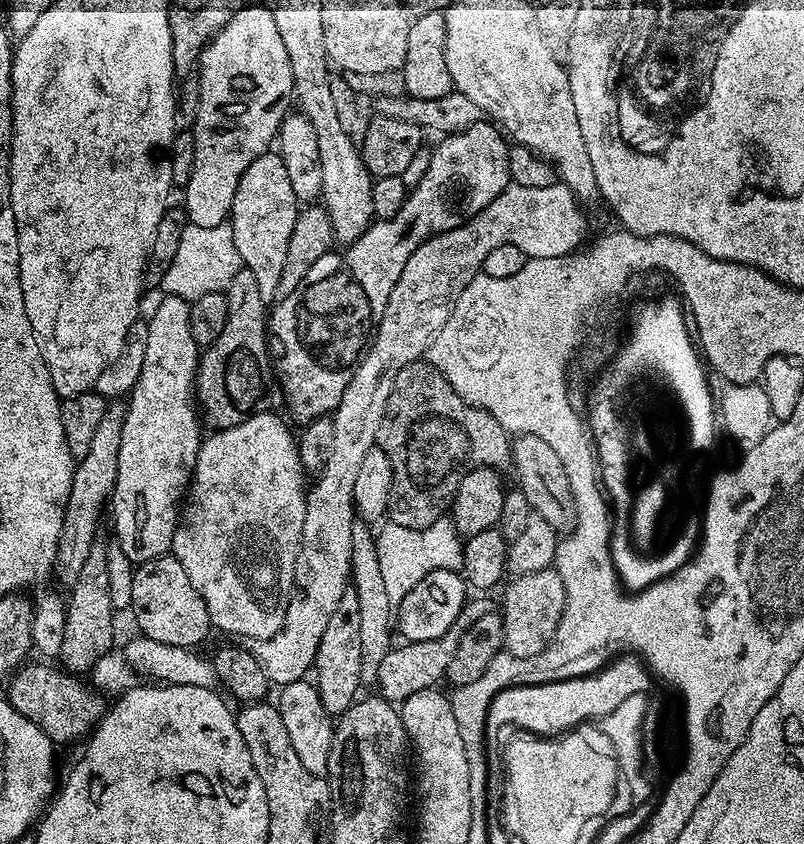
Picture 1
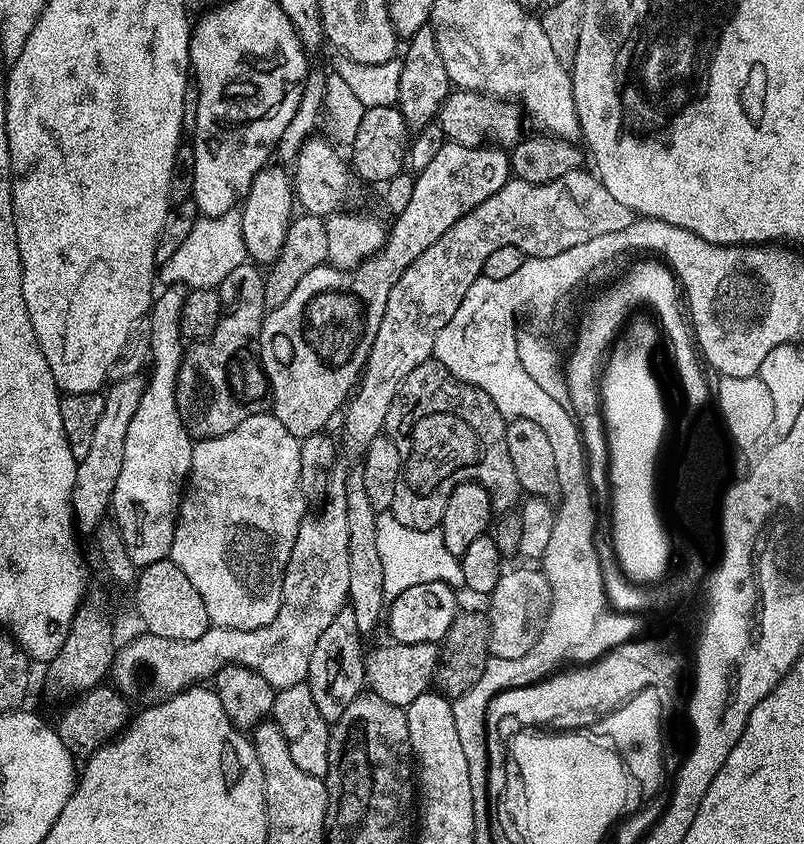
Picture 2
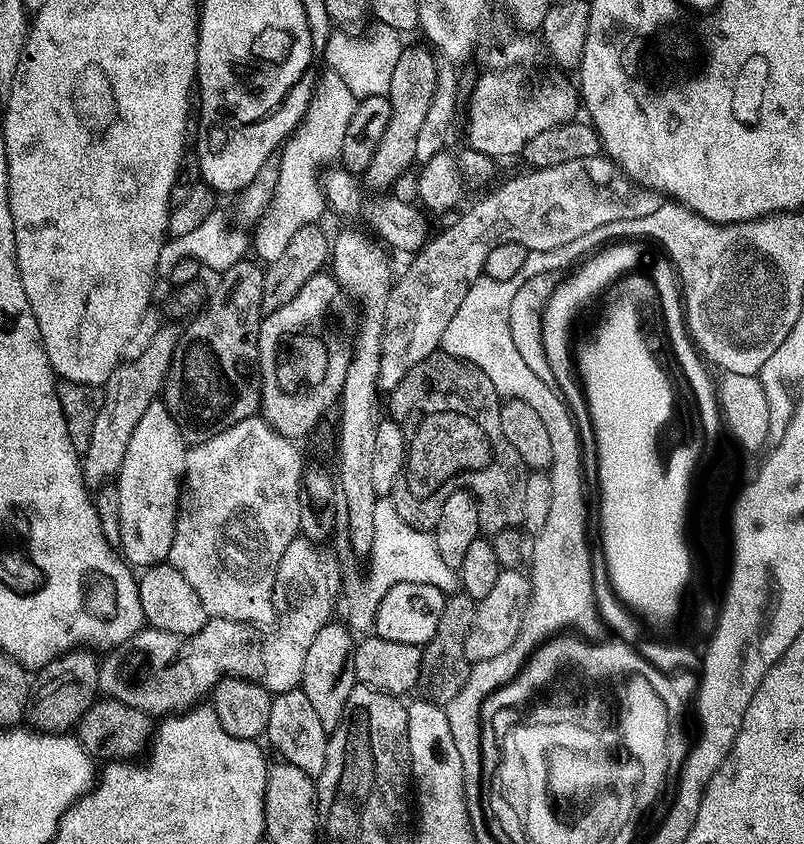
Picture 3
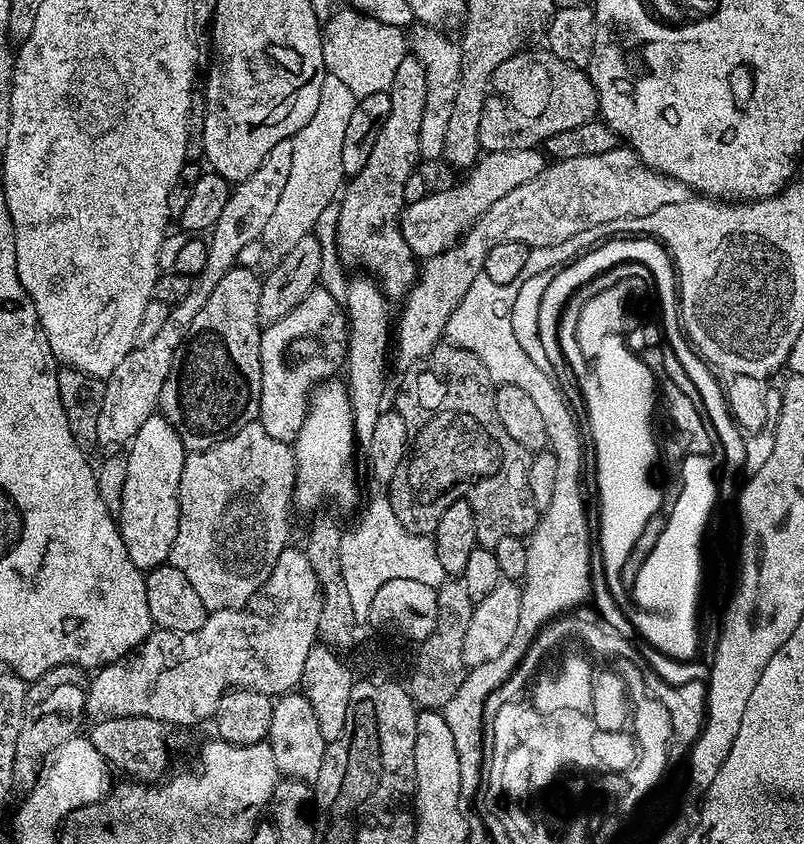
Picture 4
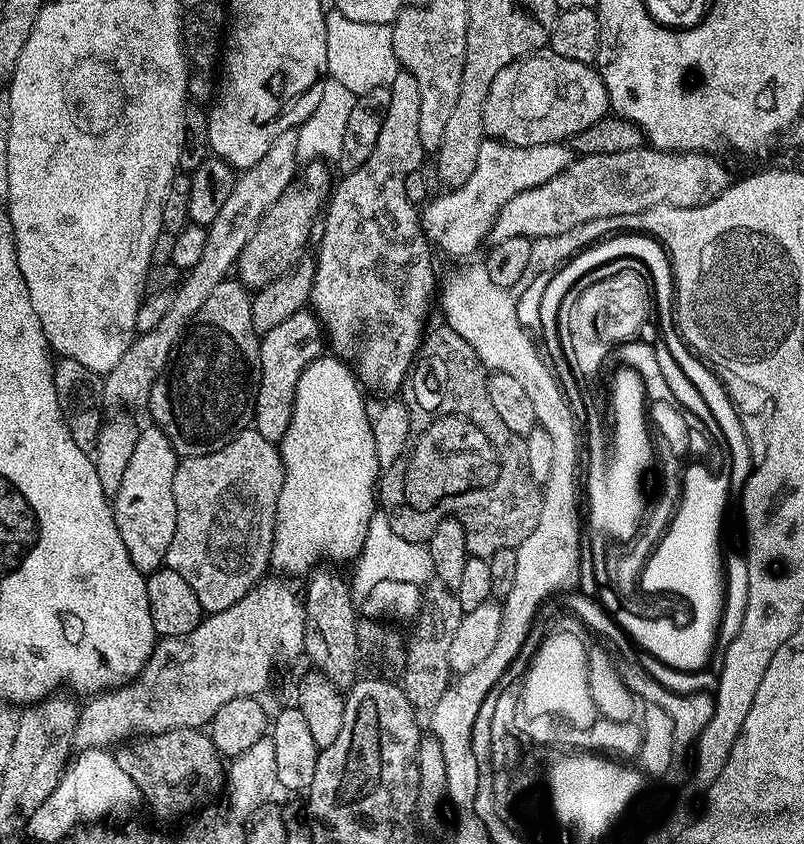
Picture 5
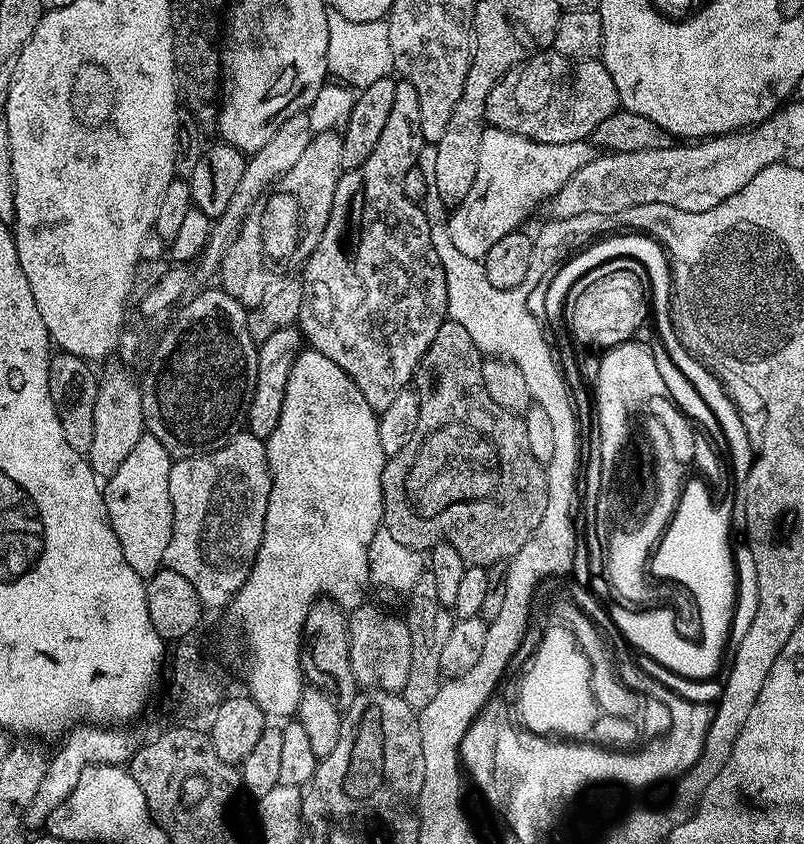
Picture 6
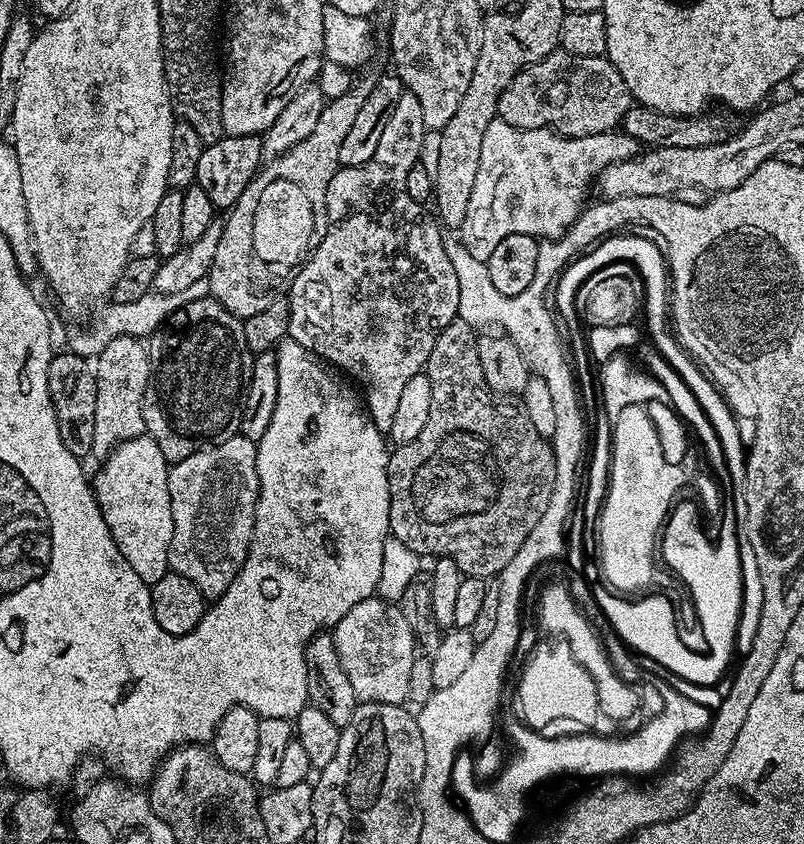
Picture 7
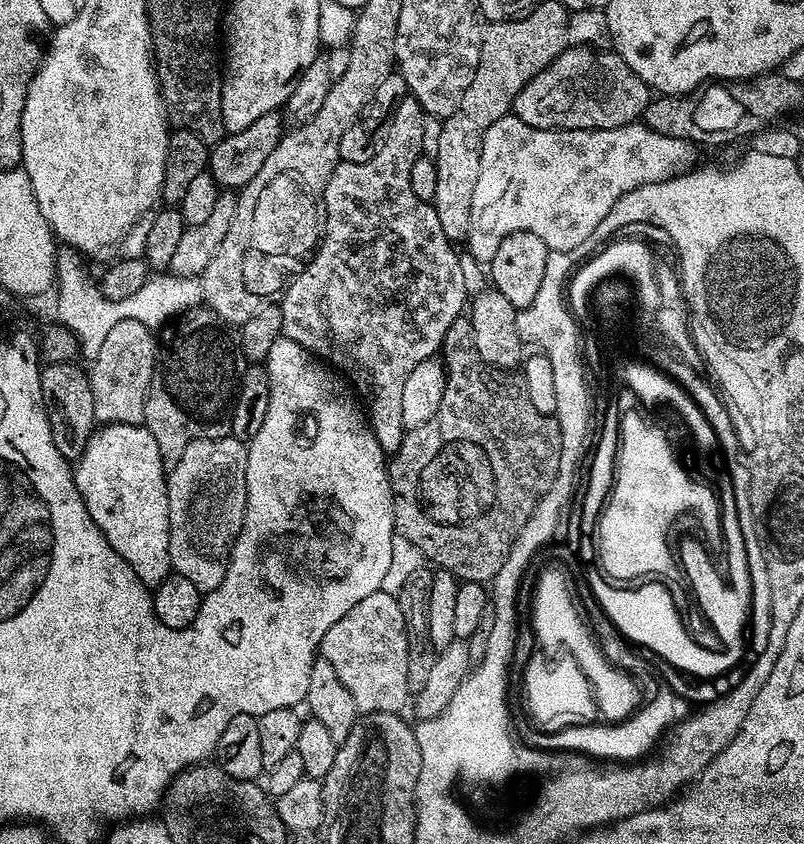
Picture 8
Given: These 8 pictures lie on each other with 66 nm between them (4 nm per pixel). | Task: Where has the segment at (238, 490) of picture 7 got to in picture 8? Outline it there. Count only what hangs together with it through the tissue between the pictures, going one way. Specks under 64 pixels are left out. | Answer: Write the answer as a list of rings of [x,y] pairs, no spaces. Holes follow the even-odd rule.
[[[229,434],[220,440],[195,440],[182,450],[178,466],[167,473],[168,517],[170,518],[170,562],[175,575],[194,582],[202,594],[215,590],[226,574],[228,559],[234,542],[246,518],[246,458],[245,441]]]

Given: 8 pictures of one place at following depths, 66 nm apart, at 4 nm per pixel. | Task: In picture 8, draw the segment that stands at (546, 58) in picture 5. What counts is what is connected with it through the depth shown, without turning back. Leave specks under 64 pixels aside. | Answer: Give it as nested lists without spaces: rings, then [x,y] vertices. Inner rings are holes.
[[[569,46],[562,54],[554,58],[549,68],[543,68],[537,76],[530,78],[526,86],[514,98],[512,112],[526,126],[535,128],[617,128],[637,123],[643,117],[646,106],[654,98],[652,89],[622,62],[622,58],[614,50],[597,50]]]

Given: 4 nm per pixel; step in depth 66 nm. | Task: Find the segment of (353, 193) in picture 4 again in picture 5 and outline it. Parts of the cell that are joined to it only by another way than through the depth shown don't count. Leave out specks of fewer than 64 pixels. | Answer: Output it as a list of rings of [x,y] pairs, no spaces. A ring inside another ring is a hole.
[[[400,70],[394,78],[392,84],[389,84],[390,90],[390,110],[386,110],[386,118],[382,122],[382,130],[378,133],[378,142],[374,142],[374,154],[370,154],[370,158],[366,158],[366,162],[362,162],[362,166],[351,169],[347,173],[348,177],[341,182],[340,185],[333,187],[330,192],[330,199],[326,204],[324,216],[324,233],[320,236],[320,252],[315,253],[316,273],[312,279],[312,299],[310,301],[311,311],[317,320],[320,321],[327,343],[330,345],[331,351],[339,356],[345,362],[354,363],[354,371],[363,387],[369,393],[377,392],[378,395],[384,396],[380,398],[392,398],[397,395],[396,392],[400,387],[405,387],[406,381],[410,376],[410,369],[419,353],[420,345],[426,335],[426,327],[424,323],[428,320],[428,311],[432,308],[432,295],[437,295],[438,284],[436,288],[436,268],[432,265],[432,255],[434,249],[428,240],[424,237],[424,231],[420,229],[420,212],[417,205],[410,202],[410,198],[406,198],[406,174],[417,171],[421,167],[420,164],[426,159],[426,153],[418,138],[418,116],[421,109],[421,89],[418,80],[414,74]]]

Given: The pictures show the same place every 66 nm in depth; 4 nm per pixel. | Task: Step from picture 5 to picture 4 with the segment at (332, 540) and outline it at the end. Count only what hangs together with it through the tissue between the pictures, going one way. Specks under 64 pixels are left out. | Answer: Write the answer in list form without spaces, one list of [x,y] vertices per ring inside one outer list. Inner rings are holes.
[[[329,378],[312,389],[306,422],[302,422],[302,430],[298,430],[294,441],[296,489],[292,495],[293,505],[308,514],[315,513],[324,504],[323,500],[333,500],[337,509],[354,507],[360,496],[356,485],[356,460],[352,457],[356,448],[358,441],[347,383],[340,378]]]

